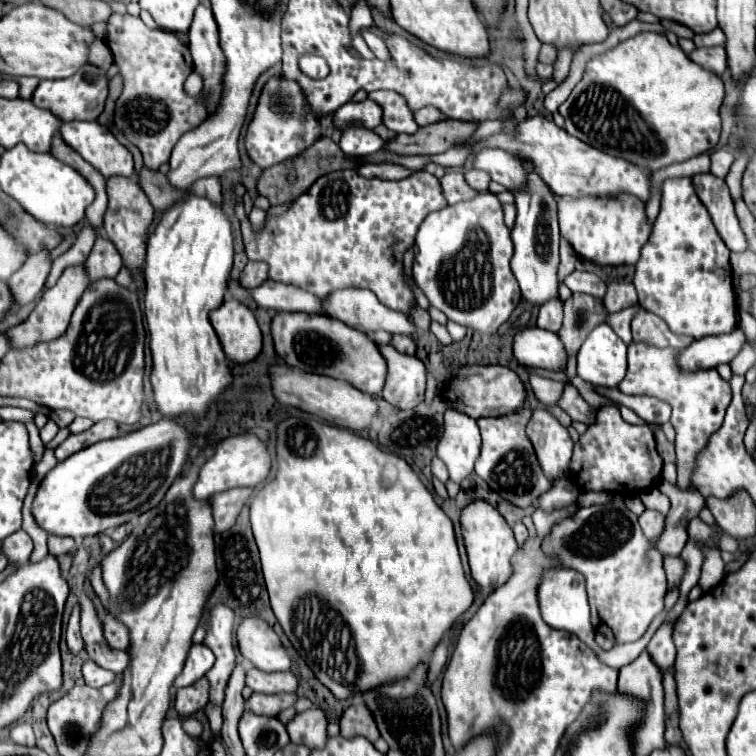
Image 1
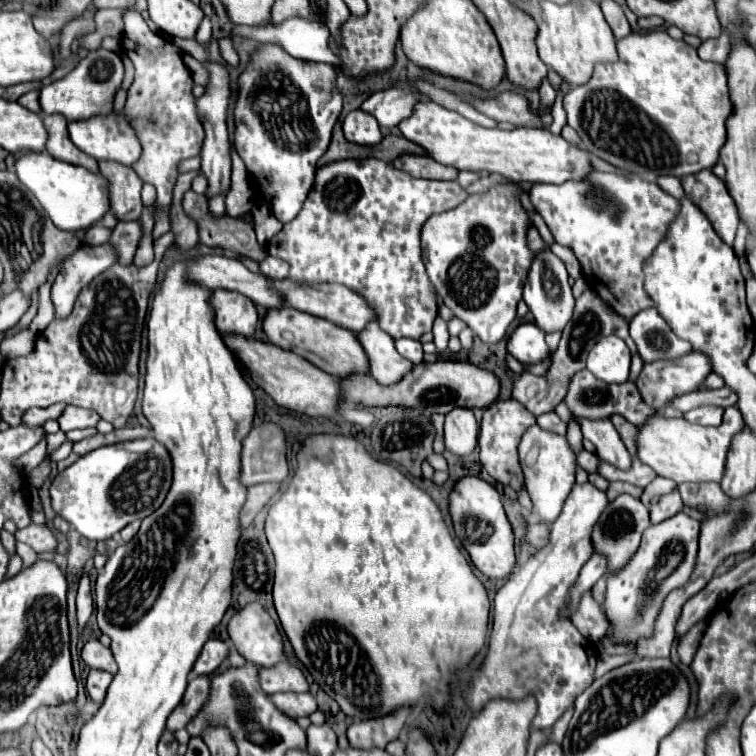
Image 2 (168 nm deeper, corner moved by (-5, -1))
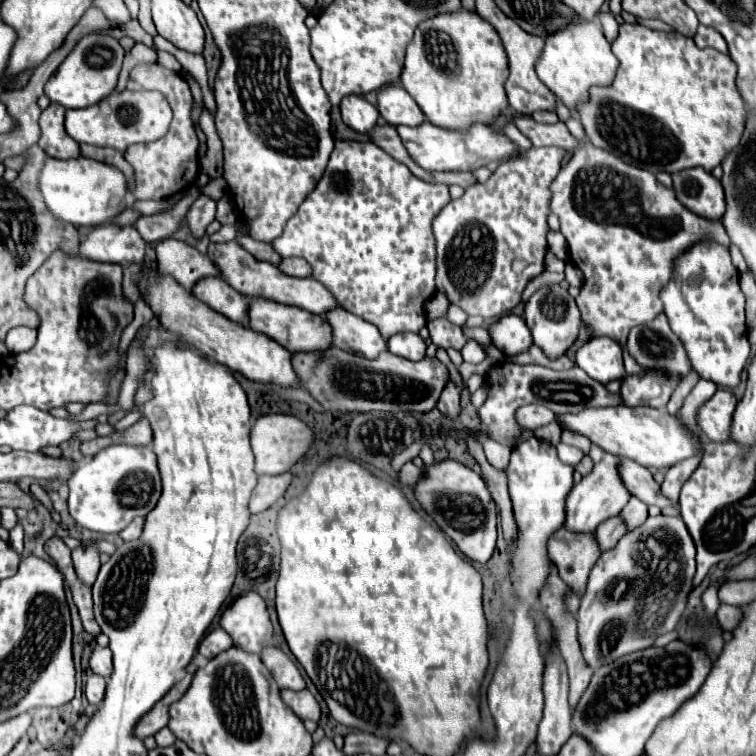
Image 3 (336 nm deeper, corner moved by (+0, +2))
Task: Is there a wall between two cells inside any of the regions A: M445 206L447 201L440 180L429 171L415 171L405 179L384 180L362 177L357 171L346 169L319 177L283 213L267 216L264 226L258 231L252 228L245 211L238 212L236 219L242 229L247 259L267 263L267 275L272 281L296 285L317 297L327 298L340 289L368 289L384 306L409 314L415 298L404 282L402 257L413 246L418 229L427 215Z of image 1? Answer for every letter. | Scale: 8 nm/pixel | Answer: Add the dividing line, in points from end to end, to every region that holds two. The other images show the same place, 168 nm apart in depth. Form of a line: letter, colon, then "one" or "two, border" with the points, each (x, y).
A: one

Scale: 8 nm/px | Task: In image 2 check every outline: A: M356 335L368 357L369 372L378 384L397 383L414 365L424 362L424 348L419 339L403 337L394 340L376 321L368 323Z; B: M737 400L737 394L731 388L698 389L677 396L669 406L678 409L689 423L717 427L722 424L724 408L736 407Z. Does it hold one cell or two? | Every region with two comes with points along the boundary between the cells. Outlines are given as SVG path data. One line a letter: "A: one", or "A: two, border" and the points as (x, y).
A: two, border (394, 340), (393, 343), (396, 351), (413, 365)
B: two, border (723, 408), (717, 405), (704, 404), (692, 407), (683, 414)

